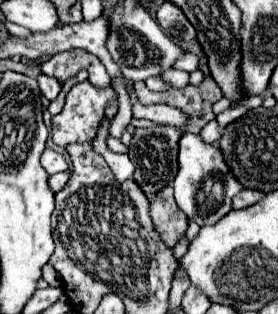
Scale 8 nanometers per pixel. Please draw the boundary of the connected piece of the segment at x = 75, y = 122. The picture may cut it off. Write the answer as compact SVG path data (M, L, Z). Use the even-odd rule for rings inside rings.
M88 81L76 83L66 95L64 109L52 117L52 141L60 147L66 147L70 143L94 139L104 107L110 99L116 99L112 87L96 89Z

